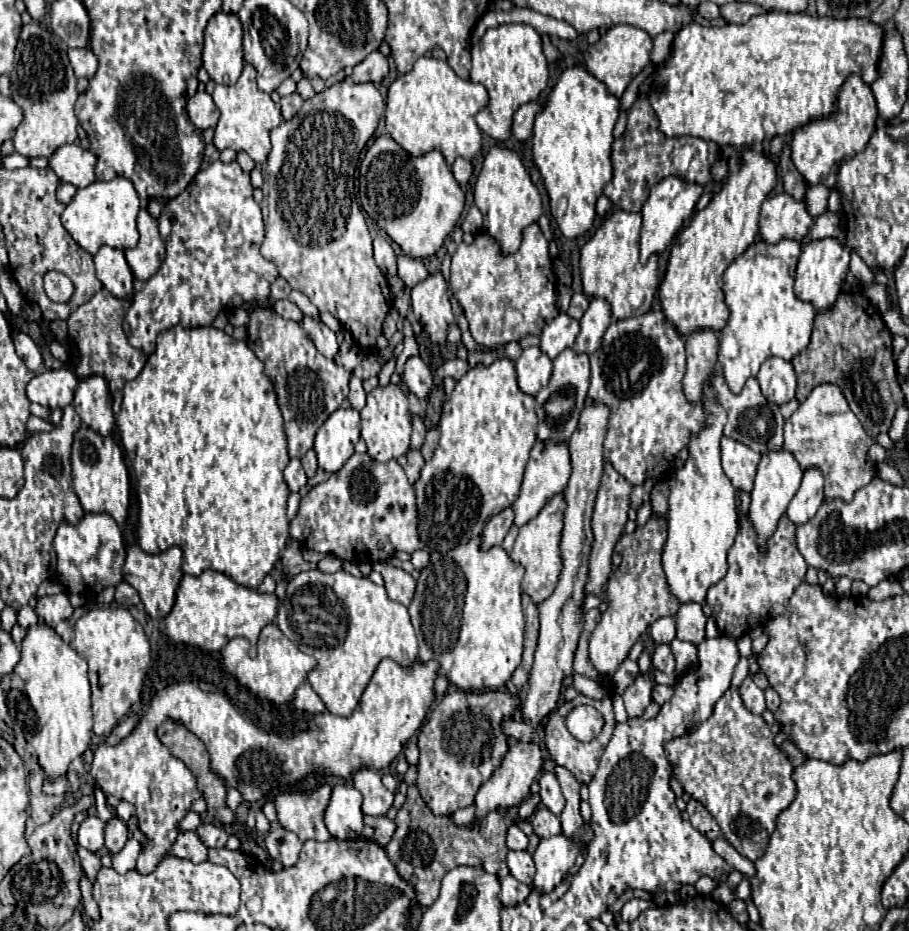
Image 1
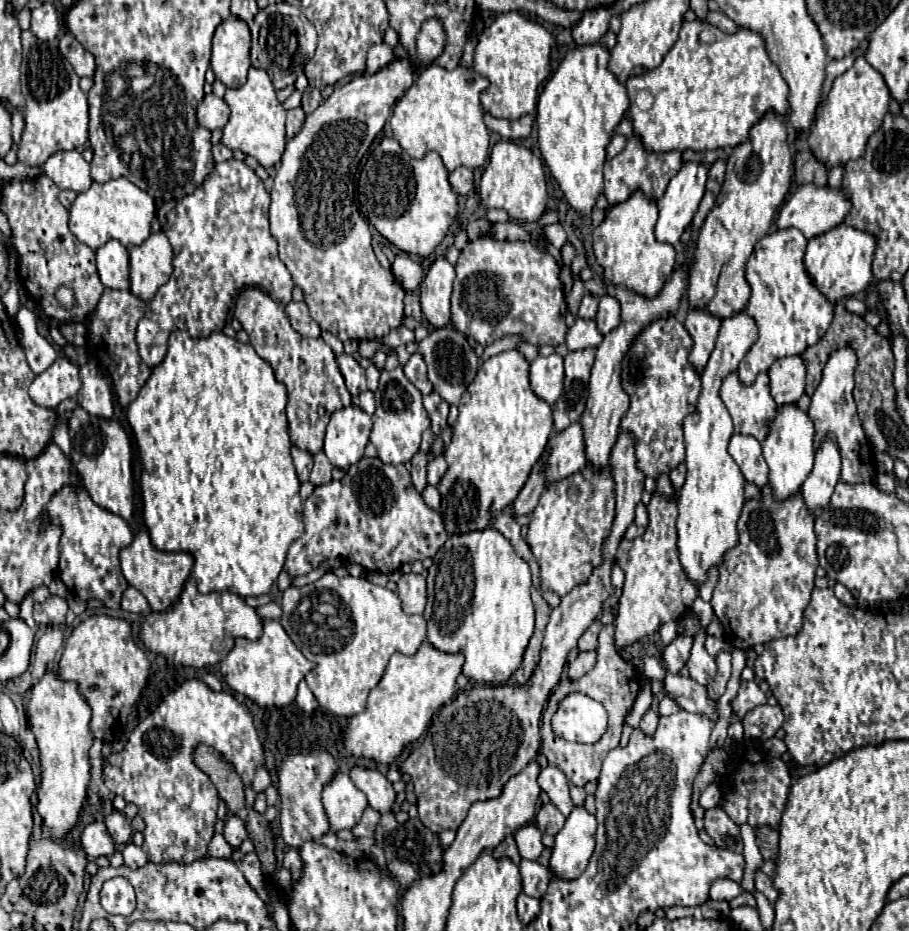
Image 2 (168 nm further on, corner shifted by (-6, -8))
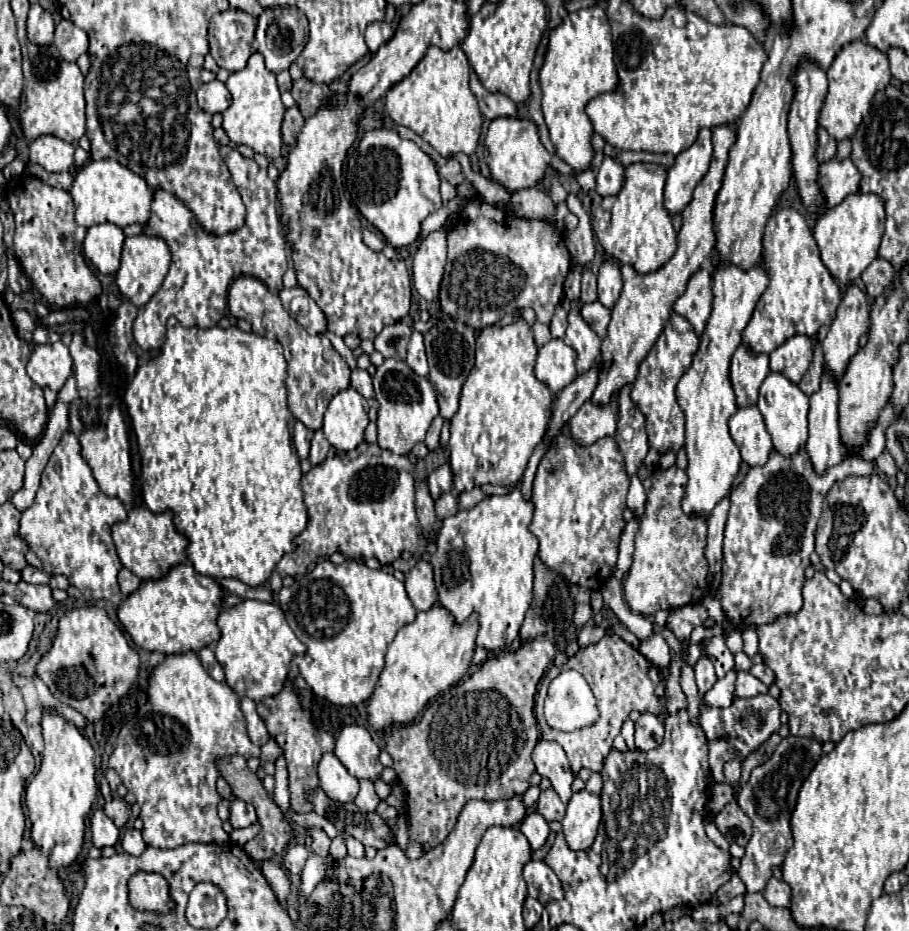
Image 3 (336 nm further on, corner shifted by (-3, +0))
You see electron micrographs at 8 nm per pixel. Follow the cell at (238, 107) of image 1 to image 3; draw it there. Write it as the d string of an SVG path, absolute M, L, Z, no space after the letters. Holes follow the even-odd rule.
M255 52L249 58L247 66L239 72L233 72L225 84L233 96L231 106L223 112L223 130L227 132L229 140L235 144L251 146L257 154L263 154L269 162L281 158L281 148L283 148L281 120L285 114L285 106L281 102L275 74L265 68L263 56Z

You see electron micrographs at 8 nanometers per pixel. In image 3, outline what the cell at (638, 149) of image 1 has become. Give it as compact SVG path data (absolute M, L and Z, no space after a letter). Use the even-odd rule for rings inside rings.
M605 156L603 164L597 170L597 194L615 196L621 190L625 180L625 166L617 162L613 156Z

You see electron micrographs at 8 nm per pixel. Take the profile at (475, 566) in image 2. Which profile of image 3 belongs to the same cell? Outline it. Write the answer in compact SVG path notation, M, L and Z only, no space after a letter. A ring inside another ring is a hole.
M513 488L507 496L489 496L479 502L471 510L459 510L455 516L443 520L437 550L431 556L435 588L437 588L437 604L451 612L457 624L463 624L473 612L479 616L479 634L477 648L485 648L487 652L501 652L507 644L515 642L519 636L519 628L525 620L525 614L531 604L533 592L533 560L537 556L537 538L529 532L529 522L533 516L533 506L523 500L521 492Z

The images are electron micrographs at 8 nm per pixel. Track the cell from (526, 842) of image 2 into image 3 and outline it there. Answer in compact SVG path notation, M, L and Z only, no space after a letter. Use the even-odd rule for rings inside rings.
M531 812L521 822L521 832L529 840L531 850L539 850L545 844L547 836L549 836L549 826L547 826L547 822L545 822L545 818L541 814Z

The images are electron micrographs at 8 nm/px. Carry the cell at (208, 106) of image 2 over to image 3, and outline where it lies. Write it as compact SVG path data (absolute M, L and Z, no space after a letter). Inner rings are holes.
M213 80L209 84L203 84L197 92L197 102L199 108L209 112L209 114L217 114L217 112L225 112L231 104L231 94L225 88L223 82Z

